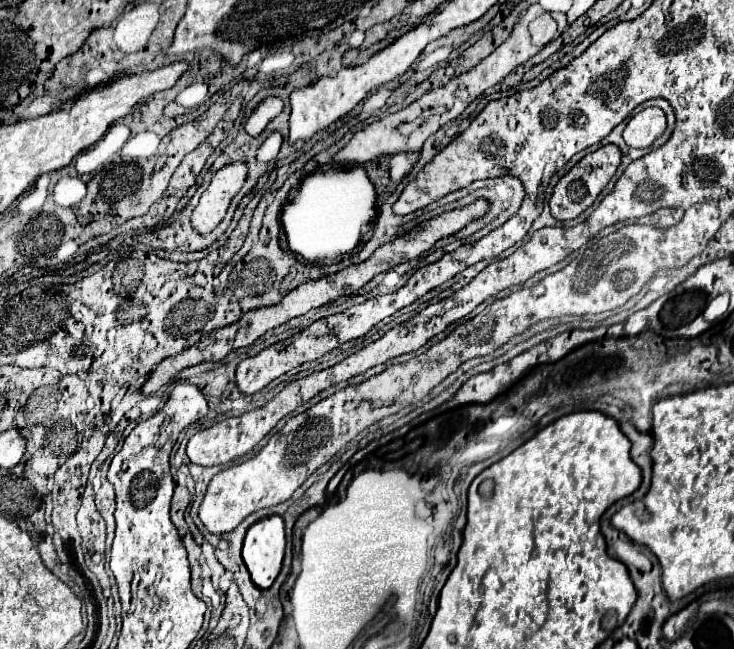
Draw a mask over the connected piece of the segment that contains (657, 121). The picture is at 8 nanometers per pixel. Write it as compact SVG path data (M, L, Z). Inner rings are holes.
M646 108L630 118L624 128L624 142L628 146L644 148L652 146L652 142L664 132L666 116L660 108Z

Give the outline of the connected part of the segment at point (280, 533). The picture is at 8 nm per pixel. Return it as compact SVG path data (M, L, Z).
M268 516L248 528L242 548L244 564L258 588L270 588L282 568L284 558L284 520Z

